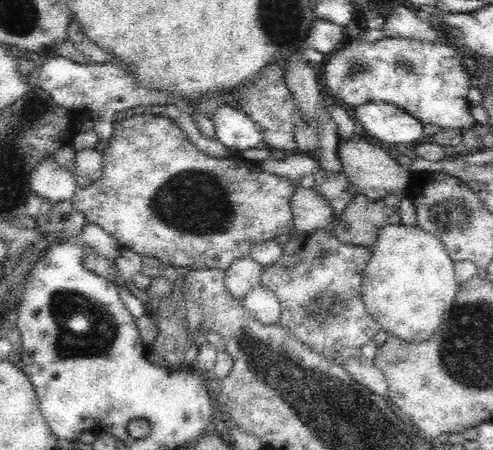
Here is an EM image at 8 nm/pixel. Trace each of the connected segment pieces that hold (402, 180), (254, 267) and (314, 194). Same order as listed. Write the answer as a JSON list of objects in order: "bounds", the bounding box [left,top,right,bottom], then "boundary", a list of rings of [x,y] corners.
[{"bounds":[339,139,411,201],"boundary":[[[364,139],[343,140],[339,146],[341,170],[351,180],[351,184],[370,201],[377,201],[388,195],[405,196],[411,171],[400,165],[380,144]]]},{"bounds":[225,256,264,300],"boundary":[[[248,256],[234,260],[225,272],[226,291],[233,298],[242,300],[252,288],[260,283],[264,267]]]},{"bounds":[290,184,334,240],"boundary":[[[300,184],[291,196],[290,208],[293,212],[293,232],[302,240],[313,230],[330,224],[334,218],[331,202],[313,187],[304,188]]]}]

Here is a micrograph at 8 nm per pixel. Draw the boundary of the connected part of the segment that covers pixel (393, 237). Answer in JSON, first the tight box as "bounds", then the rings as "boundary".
{"bounds":[361,224,461,343],"boundary":[[[387,224],[380,228],[376,242],[371,246],[372,254],[364,270],[361,296],[368,314],[388,335],[410,343],[429,340],[440,326],[440,320],[454,303],[461,286],[456,283],[454,262],[442,242],[424,229],[400,224]]]}

